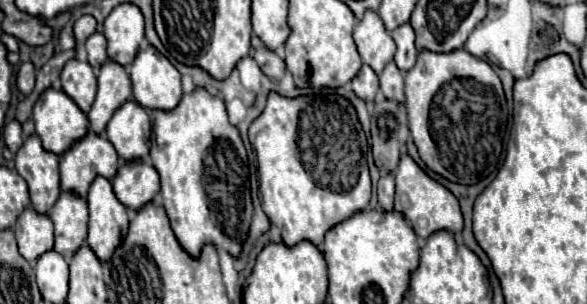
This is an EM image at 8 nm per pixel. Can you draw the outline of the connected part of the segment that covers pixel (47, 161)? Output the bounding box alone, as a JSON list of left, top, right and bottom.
[16,133,60,213]

